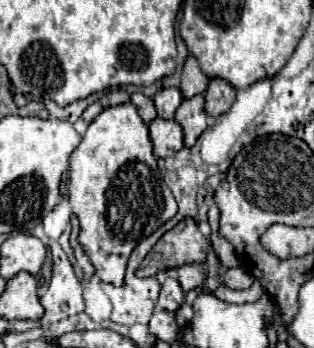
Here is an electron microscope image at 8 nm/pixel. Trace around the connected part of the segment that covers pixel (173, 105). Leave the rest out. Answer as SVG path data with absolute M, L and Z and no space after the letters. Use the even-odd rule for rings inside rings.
M176 86L162 88L154 96L154 104L156 104L156 110L158 110L160 118L174 118L180 102L182 102L182 92Z

